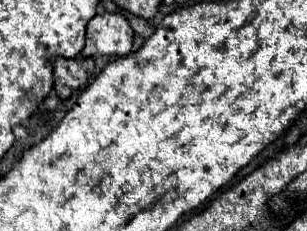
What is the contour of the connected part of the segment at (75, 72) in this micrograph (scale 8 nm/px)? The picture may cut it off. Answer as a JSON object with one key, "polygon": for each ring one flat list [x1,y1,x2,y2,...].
{"polygon":[[58,58,54,62,54,90,62,100,82,90,88,80,88,70,82,66,80,58]]}

